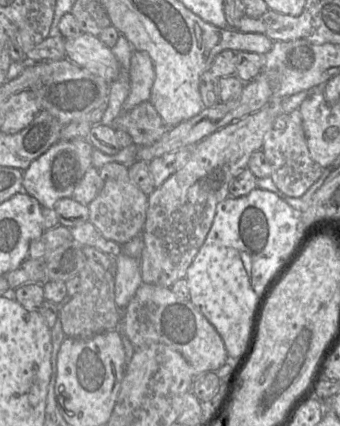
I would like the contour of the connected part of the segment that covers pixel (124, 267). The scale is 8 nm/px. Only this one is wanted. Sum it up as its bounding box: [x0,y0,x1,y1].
[115,253,142,310]

